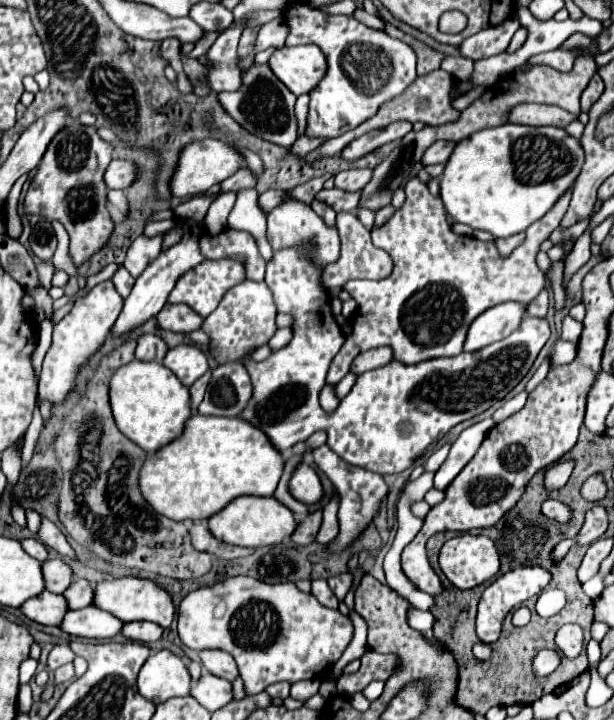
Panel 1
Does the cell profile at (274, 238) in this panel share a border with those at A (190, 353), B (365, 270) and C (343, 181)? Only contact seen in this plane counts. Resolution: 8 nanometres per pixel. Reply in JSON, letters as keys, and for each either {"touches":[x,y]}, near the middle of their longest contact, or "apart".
{"A":"apart","B":{"touches":[339,248]},"C":"apart"}

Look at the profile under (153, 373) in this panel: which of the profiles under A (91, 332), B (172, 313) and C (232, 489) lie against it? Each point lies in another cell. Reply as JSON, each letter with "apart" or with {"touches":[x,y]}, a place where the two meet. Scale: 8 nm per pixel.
{"A":"apart","B":"apart","C":{"touches":[175,439]}}

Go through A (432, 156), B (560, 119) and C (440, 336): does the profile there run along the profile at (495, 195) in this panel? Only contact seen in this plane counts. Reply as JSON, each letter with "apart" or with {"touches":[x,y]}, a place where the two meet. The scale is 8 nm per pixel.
{"A":{"touches":[451,153]},"B":{"touches":[535,126]},"C":{"touches":[546,212]}}

